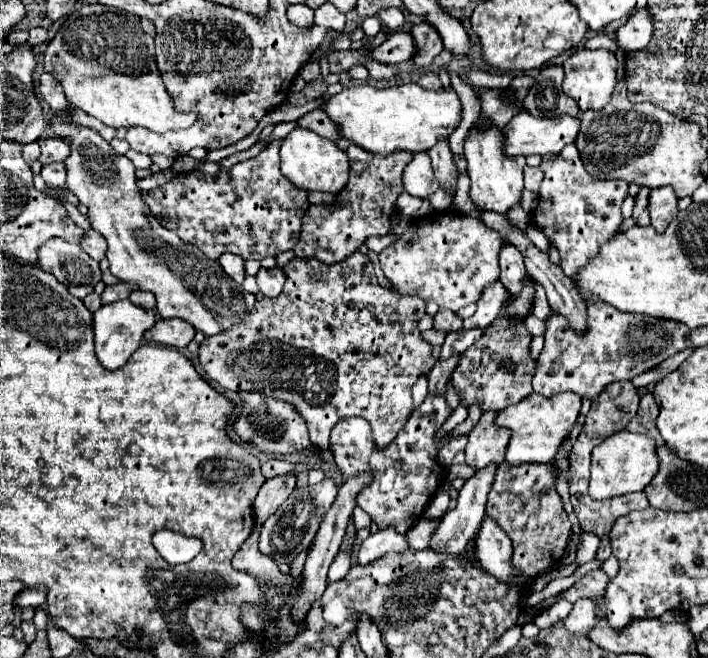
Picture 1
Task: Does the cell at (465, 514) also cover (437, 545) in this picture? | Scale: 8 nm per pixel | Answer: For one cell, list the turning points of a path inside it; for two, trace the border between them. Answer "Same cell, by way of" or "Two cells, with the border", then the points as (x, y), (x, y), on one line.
Same cell, by way of (453, 529)

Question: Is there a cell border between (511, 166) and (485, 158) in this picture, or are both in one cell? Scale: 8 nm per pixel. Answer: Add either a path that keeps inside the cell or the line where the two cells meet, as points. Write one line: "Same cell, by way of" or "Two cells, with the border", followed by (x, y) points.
Same cell, by way of (499, 173)

